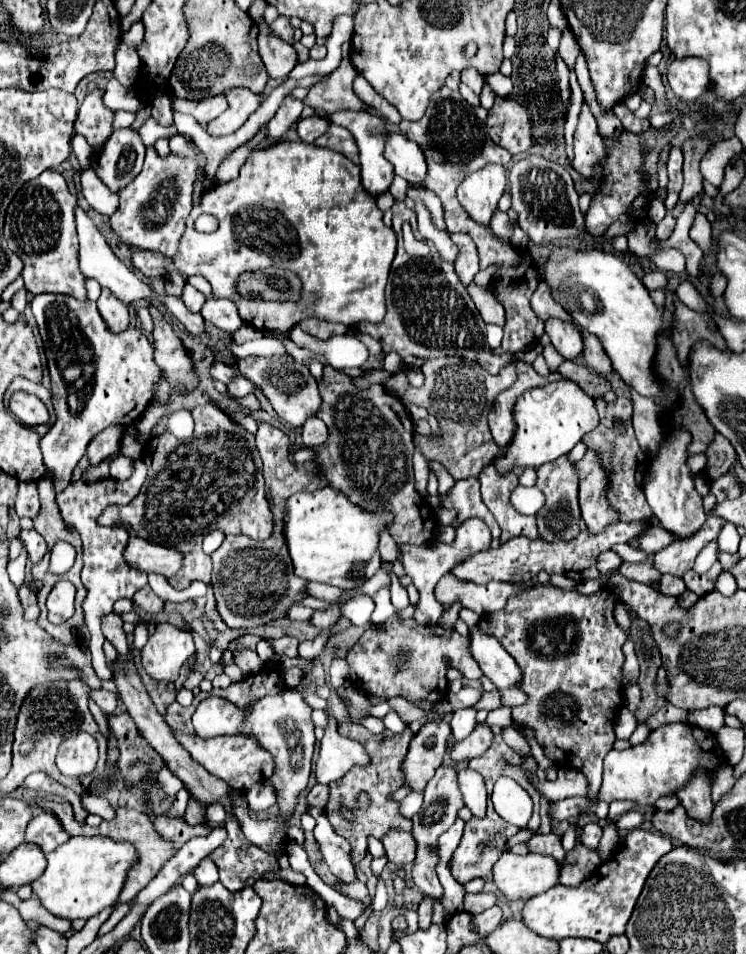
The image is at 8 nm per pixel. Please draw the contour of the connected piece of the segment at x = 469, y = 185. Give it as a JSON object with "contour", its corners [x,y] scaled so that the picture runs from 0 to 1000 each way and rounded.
{"contour":[[[653,173],[637,181],[631,181],[615,196],[613,206],[621,219],[629,223],[637,234],[655,238],[661,221],[666,221],[666,213],[674,206],[680,196],[680,183],[674,173]]]}

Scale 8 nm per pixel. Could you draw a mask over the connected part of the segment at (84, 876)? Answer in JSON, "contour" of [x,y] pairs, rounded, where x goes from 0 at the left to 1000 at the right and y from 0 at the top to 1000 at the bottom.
{"contour":[[[95,877],[90,884],[84,884],[82,888],[76,888],[63,896],[63,911],[50,923],[42,926],[42,930],[47,940],[68,959],[92,963],[92,965],[101,965],[106,961],[119,963],[157,944],[165,932],[170,913],[181,903],[184,903],[184,892],[176,884],[154,884],[151,879],[143,879],[143,877]]]}

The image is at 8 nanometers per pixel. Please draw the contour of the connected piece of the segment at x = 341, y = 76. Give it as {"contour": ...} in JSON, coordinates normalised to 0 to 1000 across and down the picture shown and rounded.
{"contour":[[[460,62],[457,68],[441,77],[433,85],[417,89],[414,100],[409,102],[409,110],[428,112],[438,121],[452,116],[495,116],[497,112],[487,108],[471,93],[479,74],[468,62]]]}

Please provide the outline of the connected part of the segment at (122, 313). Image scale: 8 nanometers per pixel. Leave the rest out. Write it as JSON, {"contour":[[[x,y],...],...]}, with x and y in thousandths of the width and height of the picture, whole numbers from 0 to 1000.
{"contour":[[[137,301],[135,311],[130,316],[130,324],[133,324],[138,336],[143,339],[146,347],[162,349],[162,347],[168,347],[173,343],[173,326],[160,313],[154,313],[149,303]]]}

